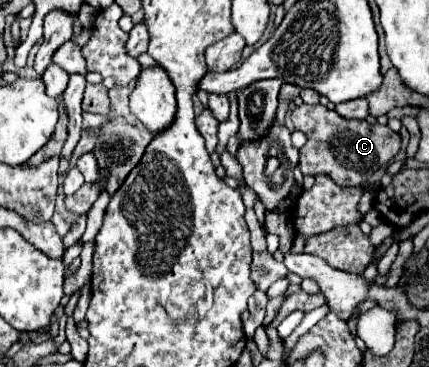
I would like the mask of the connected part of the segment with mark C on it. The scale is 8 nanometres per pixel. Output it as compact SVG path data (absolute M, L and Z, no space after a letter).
M324 105L296 107L292 111L292 123L294 129L306 135L306 145L300 149L302 175L316 177L324 173L330 175L330 179L340 187L364 183L380 167L386 167L388 161L392 161L392 157L400 151L400 135L388 125L368 125L366 121L342 119L336 111L326 109Z

